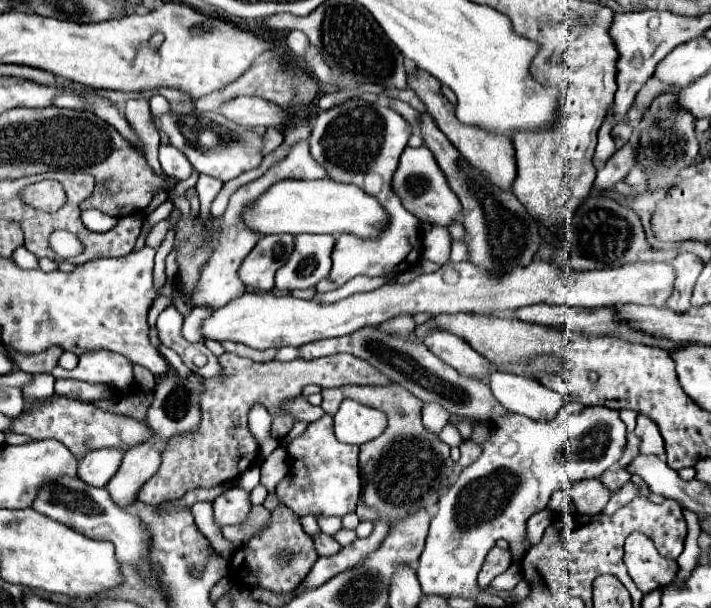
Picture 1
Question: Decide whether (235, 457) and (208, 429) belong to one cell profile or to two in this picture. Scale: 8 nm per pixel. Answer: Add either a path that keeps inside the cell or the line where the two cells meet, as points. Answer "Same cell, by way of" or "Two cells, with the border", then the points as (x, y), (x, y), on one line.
Same cell, by way of (231, 446)

